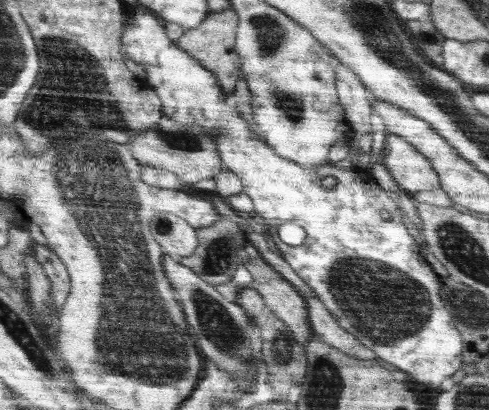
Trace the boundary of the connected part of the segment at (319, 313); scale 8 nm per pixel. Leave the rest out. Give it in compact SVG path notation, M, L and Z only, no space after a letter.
M309 296L308 302L309 318L312 320L312 328L318 335L319 340L359 360L375 361L378 358L371 349L360 344L355 336L348 334L341 326L338 326L318 298Z

